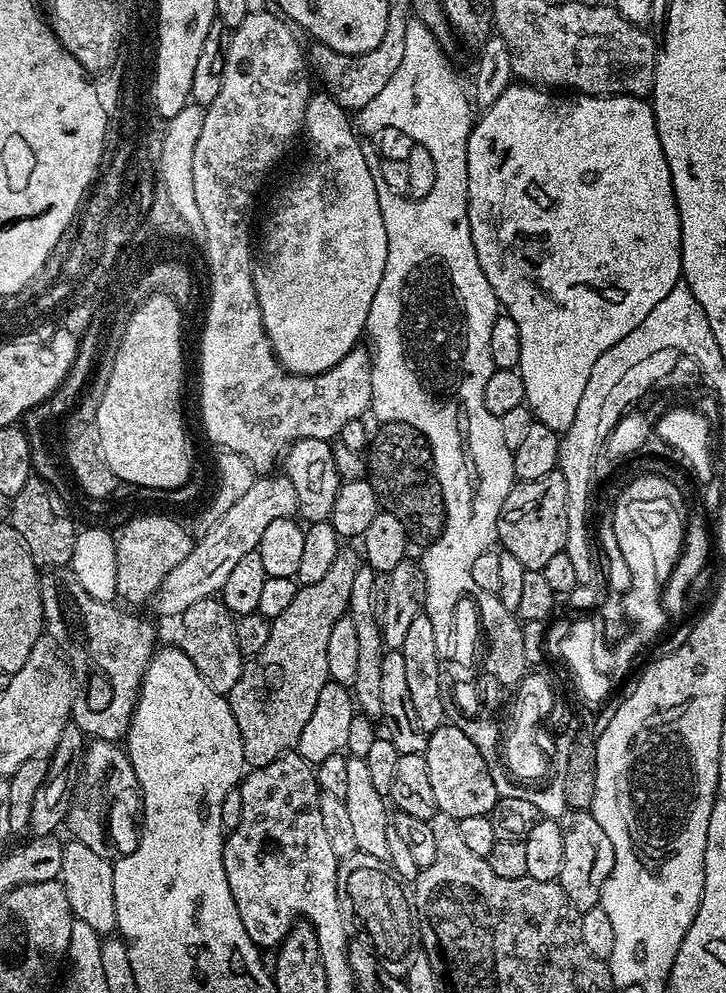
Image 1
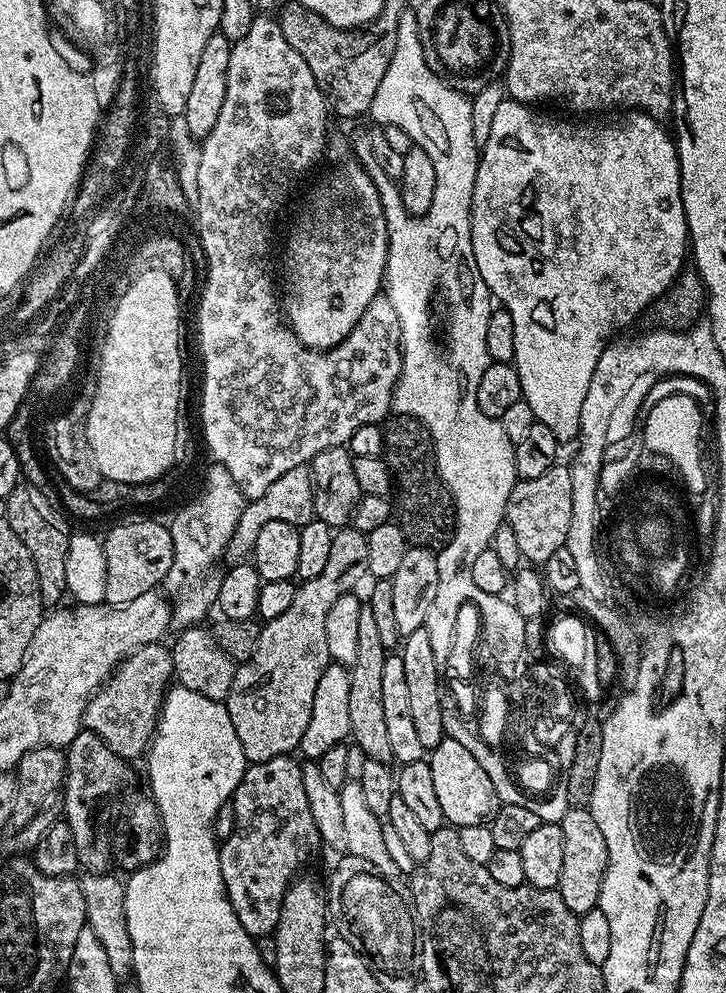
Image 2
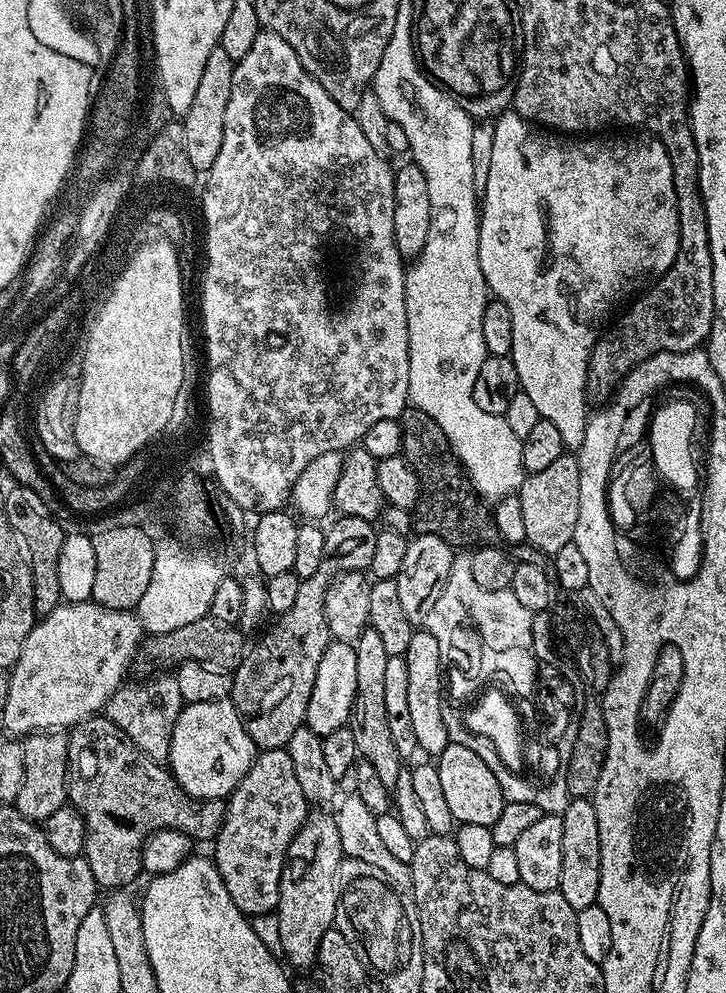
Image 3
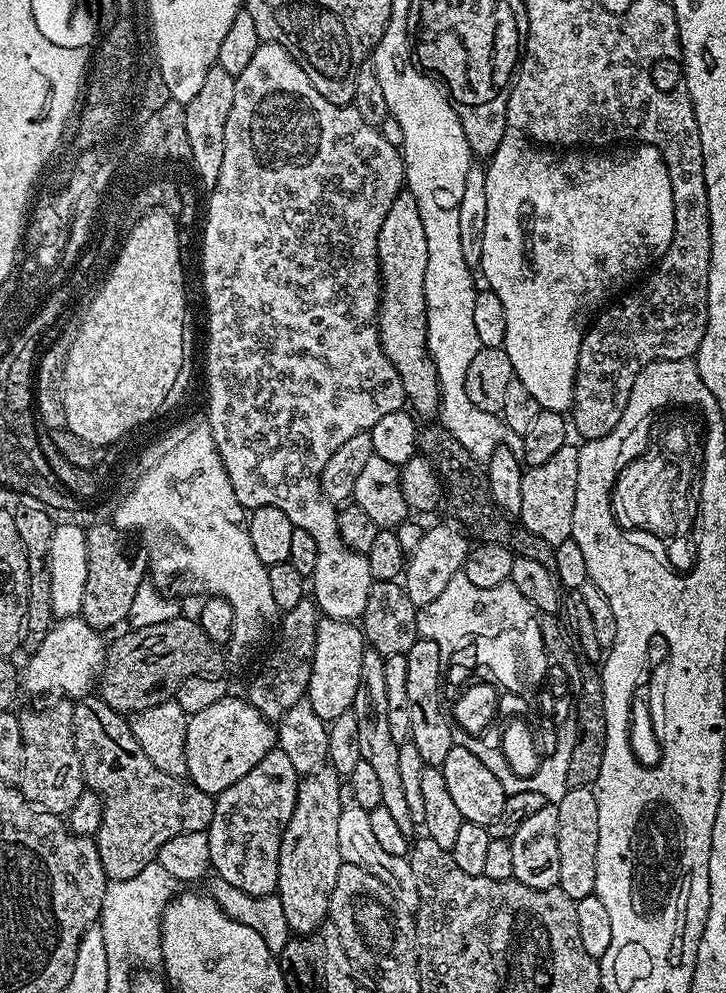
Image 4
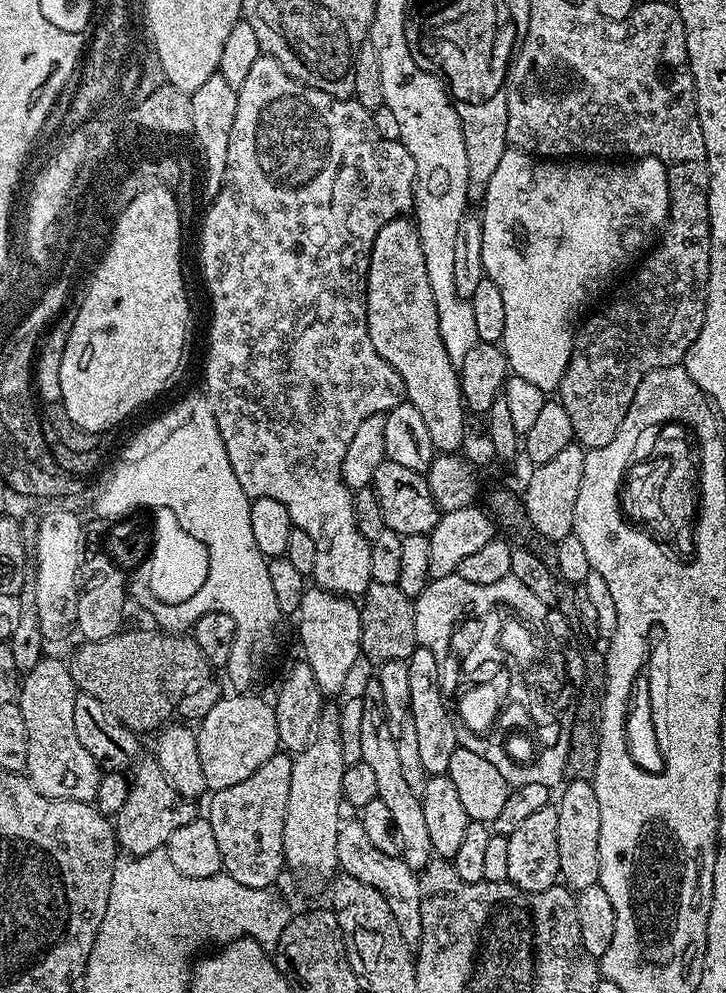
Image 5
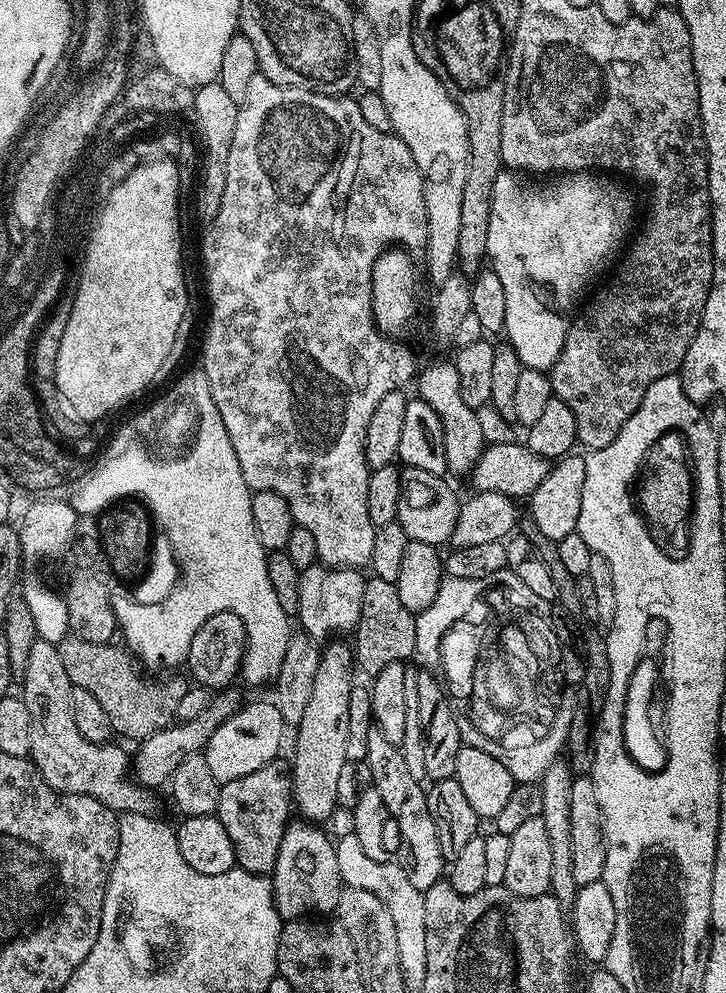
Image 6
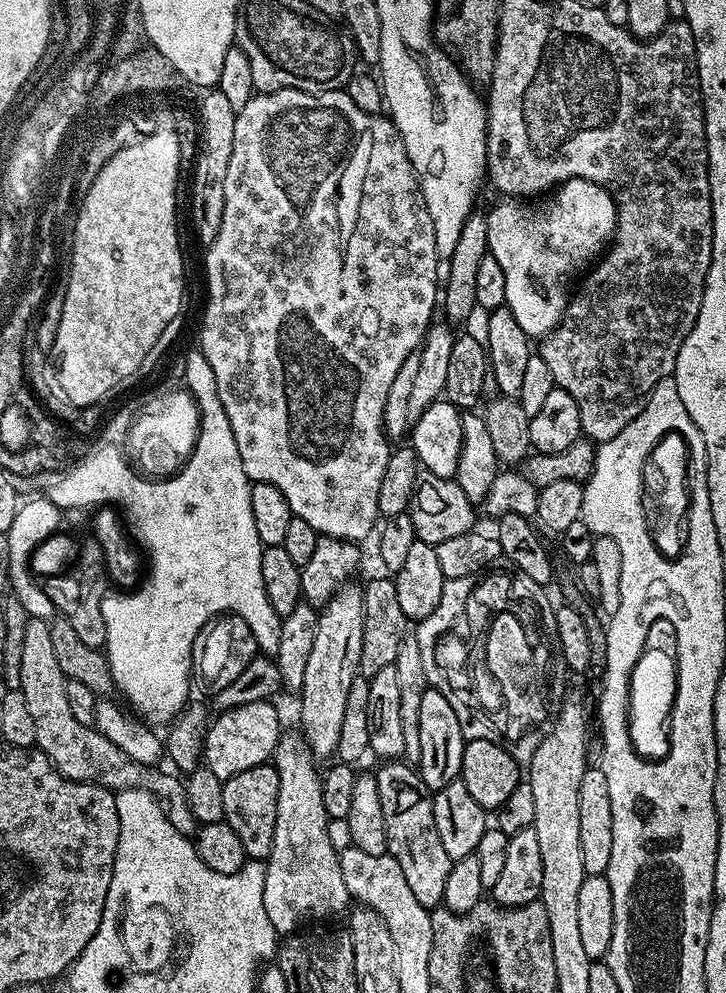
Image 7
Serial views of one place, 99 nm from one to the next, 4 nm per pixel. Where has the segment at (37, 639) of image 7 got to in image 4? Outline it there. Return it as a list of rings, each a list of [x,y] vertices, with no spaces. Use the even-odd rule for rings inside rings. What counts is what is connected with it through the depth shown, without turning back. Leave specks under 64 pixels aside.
[[[60,698],[49,708],[40,708],[33,716],[20,716],[22,746],[26,750],[26,766],[19,782],[20,793],[37,808],[46,812],[67,814],[86,791],[82,762],[75,749],[72,704]]]

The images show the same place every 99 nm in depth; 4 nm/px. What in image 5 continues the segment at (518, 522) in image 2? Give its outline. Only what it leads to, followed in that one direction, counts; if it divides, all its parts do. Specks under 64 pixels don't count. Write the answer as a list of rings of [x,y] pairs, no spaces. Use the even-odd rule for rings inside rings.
[[[573,442],[566,446],[550,462],[535,465],[528,476],[528,485],[522,491],[522,499],[526,506],[526,514],[538,530],[550,541],[558,541],[573,535],[578,524],[578,509],[580,506],[580,491],[582,490],[582,466],[584,465],[585,449]]]

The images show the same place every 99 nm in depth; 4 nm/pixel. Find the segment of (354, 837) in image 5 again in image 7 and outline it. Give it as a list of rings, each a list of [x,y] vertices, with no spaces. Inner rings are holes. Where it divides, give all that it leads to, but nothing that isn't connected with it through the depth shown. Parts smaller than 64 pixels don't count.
[[[351,847],[340,853],[340,865],[349,897],[384,919],[386,930],[390,930],[396,943],[397,953],[401,957],[427,962],[432,949],[432,912],[414,898],[410,885],[406,883],[406,874],[402,874],[402,866],[398,866],[395,858],[390,854],[366,854],[366,850]]]

